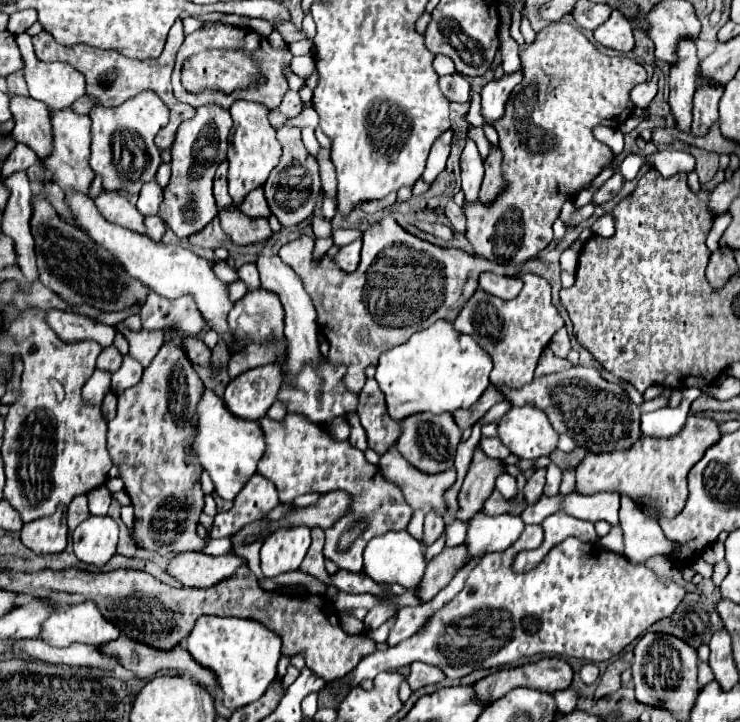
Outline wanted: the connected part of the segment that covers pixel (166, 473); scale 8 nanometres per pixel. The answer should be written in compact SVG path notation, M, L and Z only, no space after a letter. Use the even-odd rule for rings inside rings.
M169 332L169 338L161 346L159 354L153 358L149 368L145 368L141 382L117 396L117 416L109 420L107 450L113 464L121 470L125 492L129 494L135 508L133 542L137 548L161 556L171 552L199 552L210 540L210 537L199 538L197 534L199 516L203 512L203 466L197 462L197 456L191 450L193 434L197 434L197 402L201 400L201 390L205 390L205 386L181 350L181 340L183 338L179 334Z

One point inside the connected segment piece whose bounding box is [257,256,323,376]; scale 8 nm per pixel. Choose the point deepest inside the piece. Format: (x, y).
(301, 328)

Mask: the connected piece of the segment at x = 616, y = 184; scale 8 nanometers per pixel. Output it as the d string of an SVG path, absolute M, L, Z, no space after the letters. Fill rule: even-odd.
M613 174L605 184L601 184L601 186L595 190L591 202L593 202L593 204L605 204L605 202L609 202L609 200L619 192L621 186L623 186L621 174Z

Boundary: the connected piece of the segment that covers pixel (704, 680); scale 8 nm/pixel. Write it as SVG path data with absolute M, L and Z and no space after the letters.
M701 661L698 666L698 683L700 687L714 680L714 674L707 662Z

